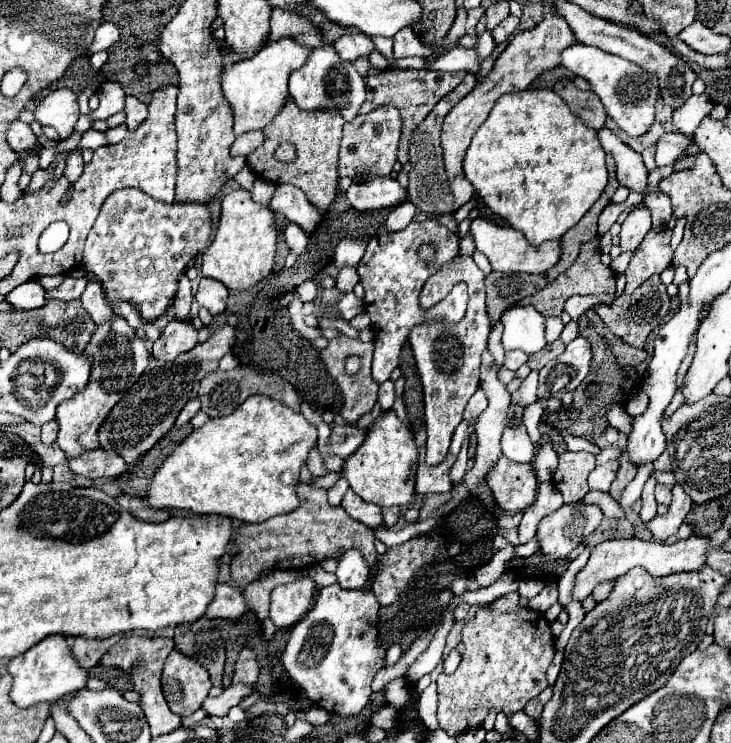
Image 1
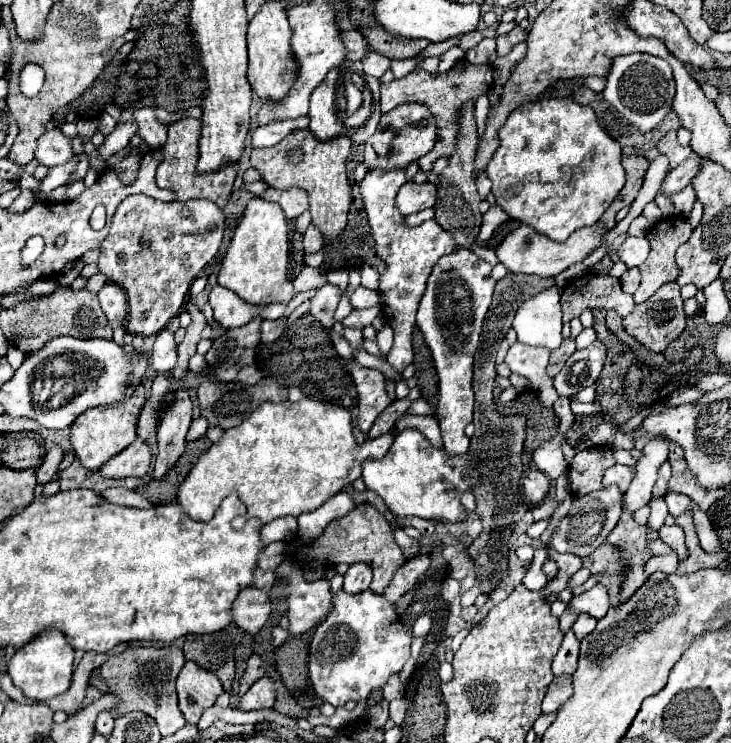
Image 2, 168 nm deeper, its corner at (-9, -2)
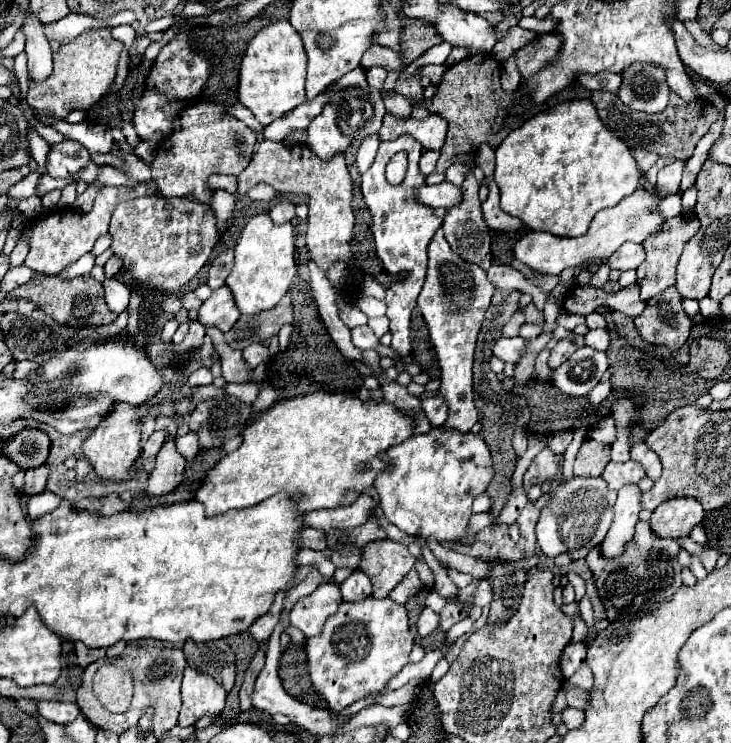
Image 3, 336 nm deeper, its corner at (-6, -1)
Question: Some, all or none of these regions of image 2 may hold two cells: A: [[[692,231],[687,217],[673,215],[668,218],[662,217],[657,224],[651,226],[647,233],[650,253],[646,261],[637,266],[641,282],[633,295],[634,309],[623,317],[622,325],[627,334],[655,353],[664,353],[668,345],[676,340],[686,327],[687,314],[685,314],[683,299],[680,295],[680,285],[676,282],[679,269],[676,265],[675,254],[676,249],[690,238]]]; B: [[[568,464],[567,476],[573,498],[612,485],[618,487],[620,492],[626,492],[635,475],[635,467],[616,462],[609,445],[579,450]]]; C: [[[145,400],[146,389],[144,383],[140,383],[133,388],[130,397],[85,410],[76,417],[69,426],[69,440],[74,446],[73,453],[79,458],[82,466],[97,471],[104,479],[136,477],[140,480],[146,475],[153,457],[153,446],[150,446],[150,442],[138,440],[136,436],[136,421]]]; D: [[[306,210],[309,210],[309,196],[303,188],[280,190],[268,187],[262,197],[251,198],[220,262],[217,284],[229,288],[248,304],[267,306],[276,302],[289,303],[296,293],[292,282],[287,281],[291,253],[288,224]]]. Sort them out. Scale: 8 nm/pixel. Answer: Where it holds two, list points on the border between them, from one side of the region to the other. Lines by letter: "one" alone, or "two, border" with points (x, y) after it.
A: two, border (675, 281), (663, 283), (644, 301), (635, 304)
B: two, border (616, 463), (602, 475), (601, 484), (603, 486)
C: two, border (136, 439), (110, 457), (97, 470)
D: two, border (260, 197), (274, 201), (281, 208), (284, 217), (288, 221)

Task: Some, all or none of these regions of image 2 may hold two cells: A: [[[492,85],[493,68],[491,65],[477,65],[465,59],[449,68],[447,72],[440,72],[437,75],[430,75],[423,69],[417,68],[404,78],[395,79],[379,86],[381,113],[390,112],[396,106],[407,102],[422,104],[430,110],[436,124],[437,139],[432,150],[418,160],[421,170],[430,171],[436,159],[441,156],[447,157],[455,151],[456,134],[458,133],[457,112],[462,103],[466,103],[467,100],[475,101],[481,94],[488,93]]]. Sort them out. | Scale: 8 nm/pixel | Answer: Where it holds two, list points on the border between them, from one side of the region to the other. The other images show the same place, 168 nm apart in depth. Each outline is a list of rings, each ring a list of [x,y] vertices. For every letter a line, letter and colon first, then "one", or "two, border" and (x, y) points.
A: one

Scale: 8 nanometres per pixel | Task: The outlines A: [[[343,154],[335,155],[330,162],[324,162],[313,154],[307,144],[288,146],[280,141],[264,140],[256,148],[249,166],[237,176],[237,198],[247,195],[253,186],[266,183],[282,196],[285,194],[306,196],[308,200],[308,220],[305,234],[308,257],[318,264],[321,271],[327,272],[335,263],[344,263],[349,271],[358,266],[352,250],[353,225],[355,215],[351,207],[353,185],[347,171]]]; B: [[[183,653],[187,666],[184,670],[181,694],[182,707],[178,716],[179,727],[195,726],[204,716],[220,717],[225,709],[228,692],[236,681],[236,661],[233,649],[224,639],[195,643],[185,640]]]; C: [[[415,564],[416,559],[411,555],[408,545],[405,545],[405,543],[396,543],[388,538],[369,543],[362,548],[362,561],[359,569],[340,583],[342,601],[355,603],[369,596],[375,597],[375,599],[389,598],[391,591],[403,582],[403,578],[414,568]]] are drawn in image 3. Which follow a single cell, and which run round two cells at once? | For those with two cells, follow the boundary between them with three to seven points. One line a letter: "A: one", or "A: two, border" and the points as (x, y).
A: one
B: two, border (187, 666), (192, 666), (204, 674), (210, 675), (227, 692)
C: two, border (359, 569), (371, 581), (372, 595)

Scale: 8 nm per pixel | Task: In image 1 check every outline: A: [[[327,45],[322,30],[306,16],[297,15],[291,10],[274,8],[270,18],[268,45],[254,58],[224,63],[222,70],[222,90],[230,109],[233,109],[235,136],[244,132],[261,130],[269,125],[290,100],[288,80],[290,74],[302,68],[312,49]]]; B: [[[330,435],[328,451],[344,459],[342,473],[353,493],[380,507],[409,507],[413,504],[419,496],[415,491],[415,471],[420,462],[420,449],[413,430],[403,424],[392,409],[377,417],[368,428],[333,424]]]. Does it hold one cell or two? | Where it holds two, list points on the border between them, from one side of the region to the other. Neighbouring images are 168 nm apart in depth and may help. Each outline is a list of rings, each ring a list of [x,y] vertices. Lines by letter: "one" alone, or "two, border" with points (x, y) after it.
A: two, border (268, 43), (281, 36), (289, 36), (311, 49)
B: two, border (368, 428), (359, 447), (343, 458)

